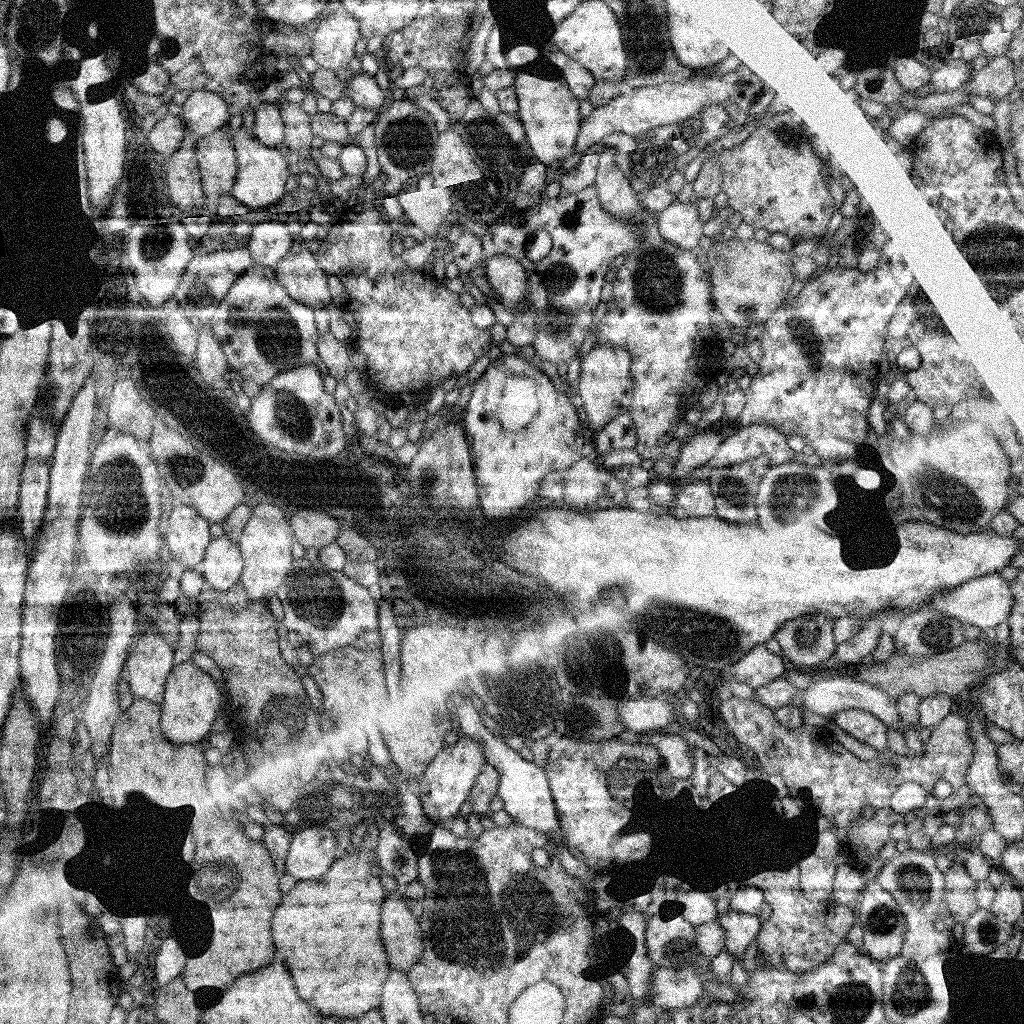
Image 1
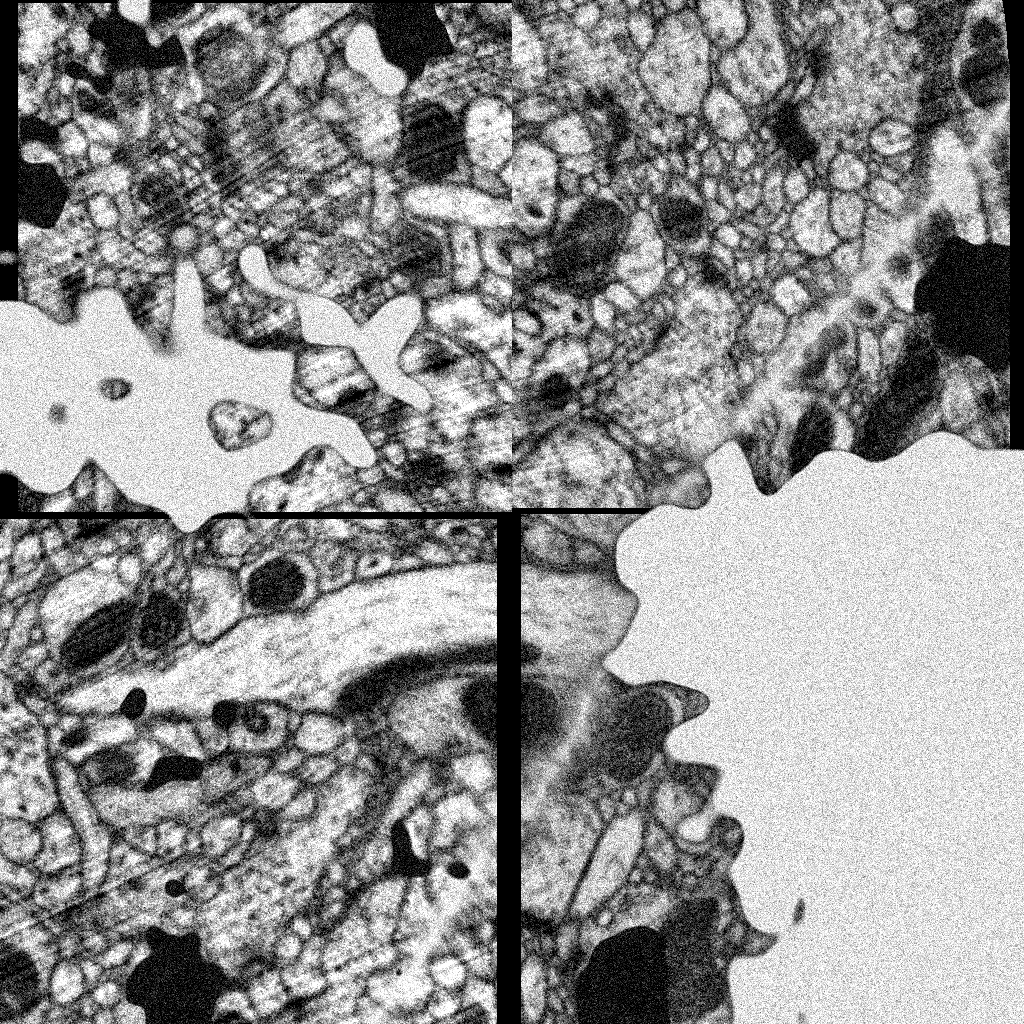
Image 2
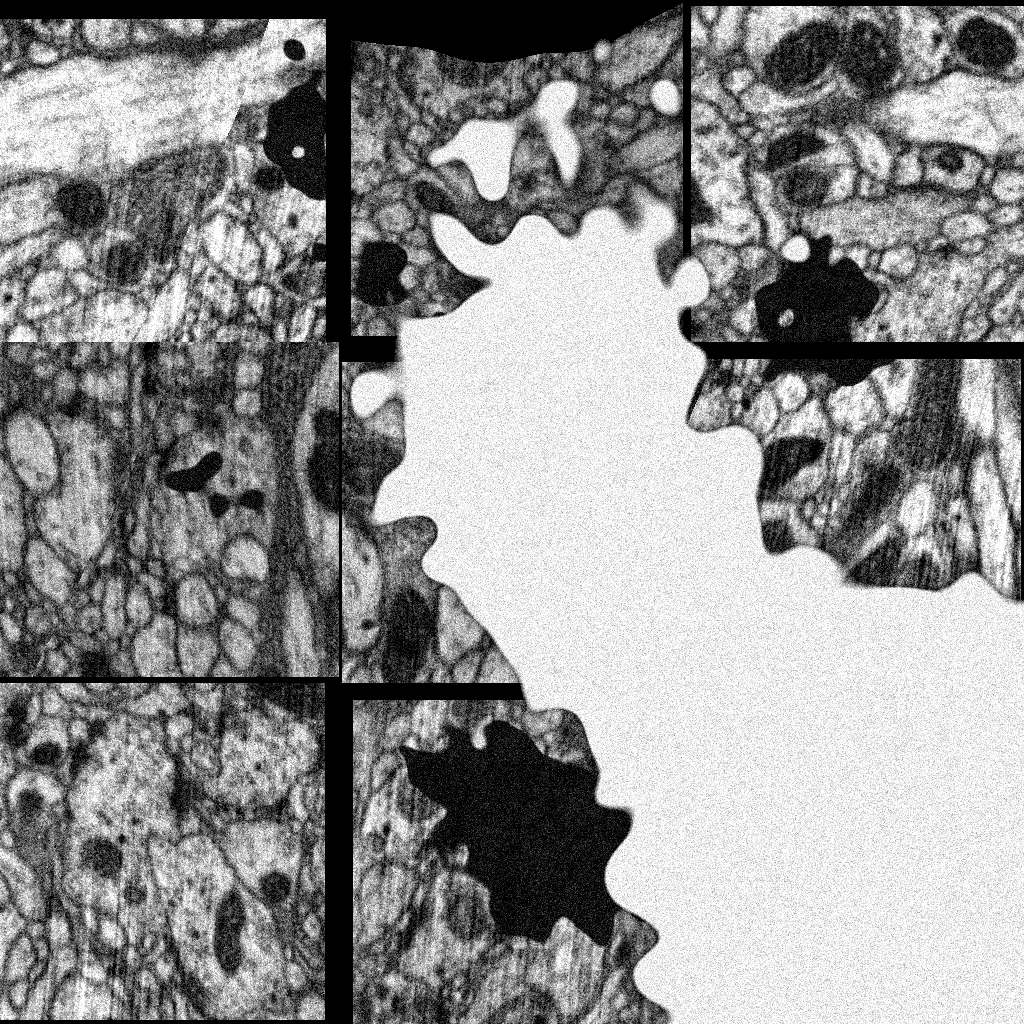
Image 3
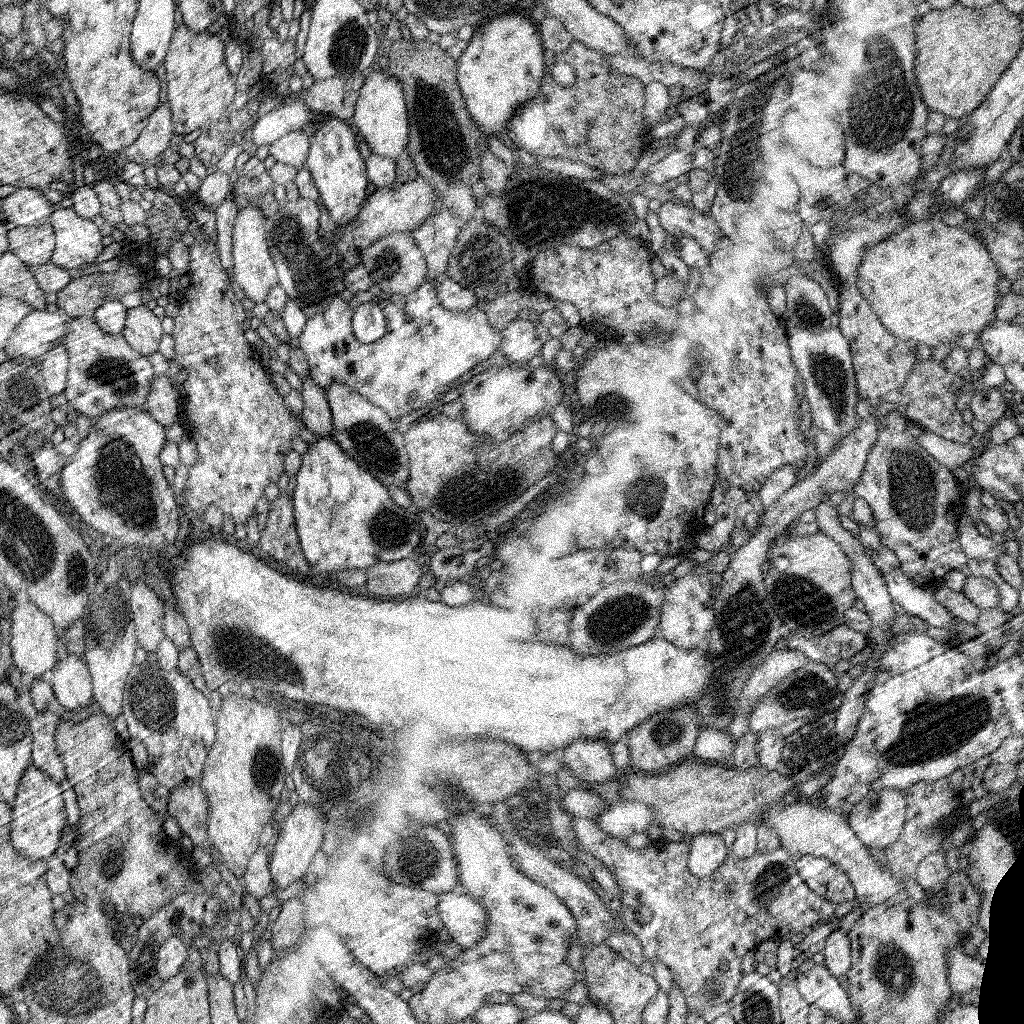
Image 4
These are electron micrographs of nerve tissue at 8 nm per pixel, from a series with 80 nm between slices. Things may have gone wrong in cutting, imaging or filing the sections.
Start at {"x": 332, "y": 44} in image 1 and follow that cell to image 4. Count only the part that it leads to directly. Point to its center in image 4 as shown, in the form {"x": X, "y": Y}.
{"x": 156, "y": 138}

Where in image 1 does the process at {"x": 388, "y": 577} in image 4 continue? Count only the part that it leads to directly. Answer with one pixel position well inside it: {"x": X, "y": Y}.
{"x": 582, "y": 483}

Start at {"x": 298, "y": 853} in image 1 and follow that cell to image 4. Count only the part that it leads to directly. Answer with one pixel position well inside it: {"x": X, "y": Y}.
{"x": 169, "y": 959}

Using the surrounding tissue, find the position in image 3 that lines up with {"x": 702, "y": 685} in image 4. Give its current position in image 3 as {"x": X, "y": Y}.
{"x": 914, "y": 119}

